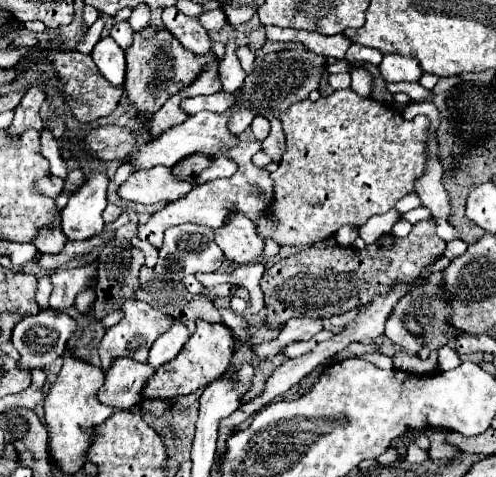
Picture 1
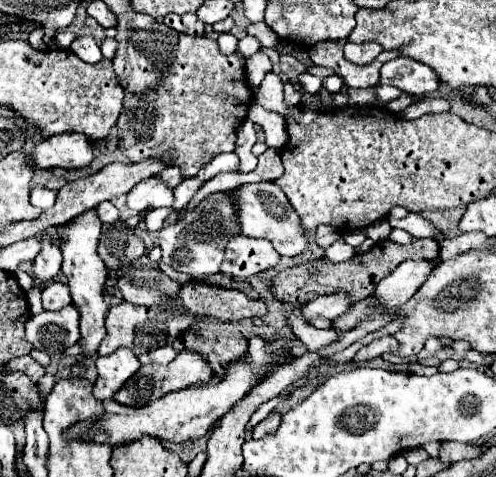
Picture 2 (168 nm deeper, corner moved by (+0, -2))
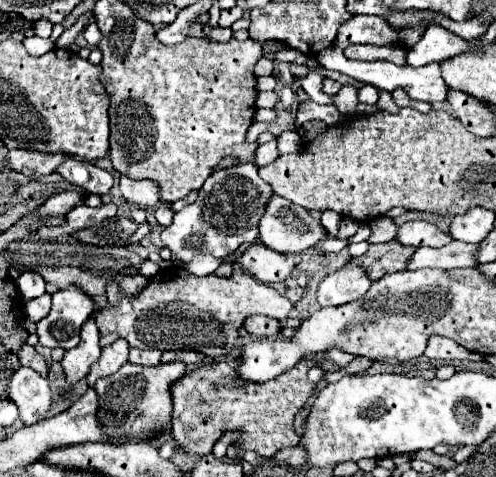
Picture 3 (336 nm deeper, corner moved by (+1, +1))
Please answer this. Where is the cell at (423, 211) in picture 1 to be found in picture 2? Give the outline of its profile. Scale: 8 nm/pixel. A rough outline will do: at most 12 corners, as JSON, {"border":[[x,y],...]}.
{"border":[[387,219],[369,225],[365,235],[373,241],[389,237]]}

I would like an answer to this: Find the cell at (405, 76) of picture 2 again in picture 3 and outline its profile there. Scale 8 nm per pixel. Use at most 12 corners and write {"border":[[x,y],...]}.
{"border":[[338,46],[318,62],[358,82],[414,100],[446,100],[440,64],[414,68],[390,60],[354,62]]}

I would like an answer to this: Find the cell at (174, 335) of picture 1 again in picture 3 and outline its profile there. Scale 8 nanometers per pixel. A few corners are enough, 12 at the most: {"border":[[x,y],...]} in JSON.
{"border":[[132,348],[128,360],[142,366],[158,366],[160,350]]}

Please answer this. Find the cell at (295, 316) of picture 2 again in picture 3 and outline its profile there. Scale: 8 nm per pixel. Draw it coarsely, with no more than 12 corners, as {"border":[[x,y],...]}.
{"border":[[174,266],[104,306],[100,346],[228,354],[246,316],[290,302],[234,268]]}

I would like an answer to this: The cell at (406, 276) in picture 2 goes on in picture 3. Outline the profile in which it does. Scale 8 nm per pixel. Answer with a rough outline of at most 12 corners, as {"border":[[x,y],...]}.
{"border":[[478,244],[418,248],[406,270],[476,266]]}

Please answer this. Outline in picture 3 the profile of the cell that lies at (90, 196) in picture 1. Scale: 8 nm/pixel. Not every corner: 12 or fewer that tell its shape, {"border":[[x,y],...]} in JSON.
{"border":[[100,306],[82,326],[82,340],[62,358],[68,382],[78,382],[100,358]]}

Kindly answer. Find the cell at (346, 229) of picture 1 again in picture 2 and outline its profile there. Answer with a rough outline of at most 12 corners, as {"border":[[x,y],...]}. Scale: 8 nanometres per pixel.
{"border":[[343,239],[325,249],[321,259],[337,263],[351,259],[355,249]]}

